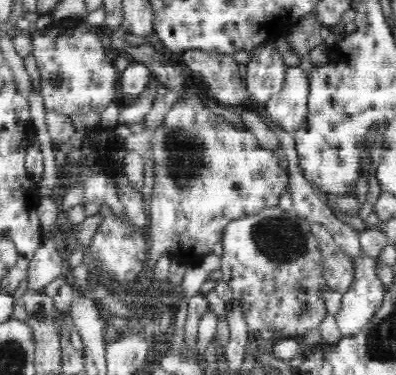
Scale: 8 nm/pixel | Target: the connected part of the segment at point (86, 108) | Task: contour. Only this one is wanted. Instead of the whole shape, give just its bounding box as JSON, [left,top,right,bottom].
[32,19,117,116]

